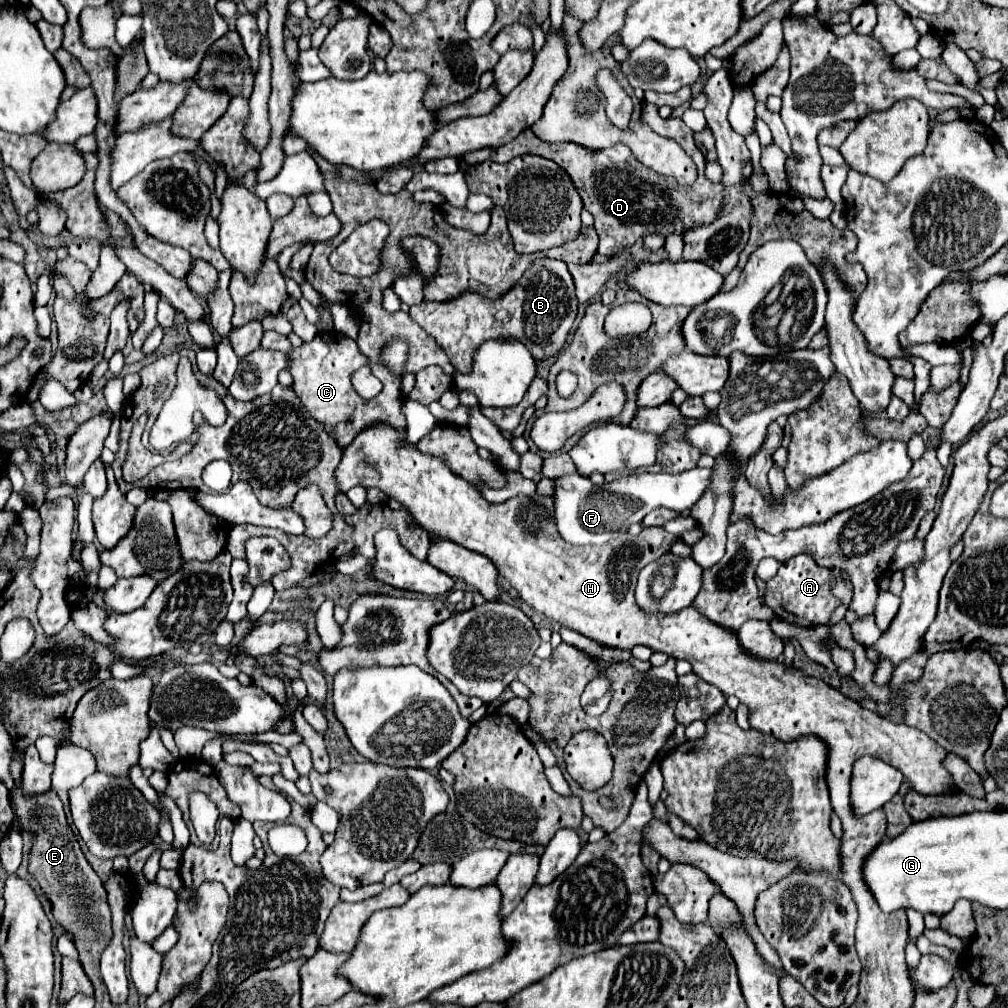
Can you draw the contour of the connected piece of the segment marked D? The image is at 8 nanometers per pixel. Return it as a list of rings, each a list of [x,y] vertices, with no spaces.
[[[656,116],[654,122],[648,122],[654,132],[658,132],[664,138],[676,140],[694,160],[698,168],[698,180],[692,188],[680,188],[674,180],[666,180],[664,176],[652,172],[652,170],[640,170],[640,164],[634,164],[634,156],[628,150],[626,144],[614,144],[604,150],[590,150],[574,142],[544,142],[530,128],[522,130],[512,142],[500,146],[500,148],[482,148],[478,152],[470,152],[464,156],[466,164],[474,166],[478,162],[508,162],[510,158],[518,154],[536,154],[548,160],[554,160],[558,166],[562,166],[570,178],[574,180],[574,186],[578,188],[578,194],[584,200],[586,210],[594,216],[594,228],[598,232],[600,244],[598,254],[602,256],[616,256],[622,250],[630,248],[634,242],[642,240],[648,234],[686,234],[694,226],[710,224],[718,218],[722,206],[724,206],[724,186],[712,184],[704,176],[706,160],[702,152],[694,144],[694,132],[678,118],[662,120]]]

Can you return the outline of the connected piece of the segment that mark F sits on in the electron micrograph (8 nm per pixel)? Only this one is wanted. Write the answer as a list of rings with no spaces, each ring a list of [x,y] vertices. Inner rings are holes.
[[[692,468],[690,472],[680,472],[678,476],[664,474],[624,474],[614,482],[604,482],[600,488],[578,474],[568,474],[556,480],[556,514],[554,522],[560,530],[562,540],[568,544],[604,544],[610,538],[626,534],[628,526],[642,522],[642,518],[658,508],[666,506],[670,510],[686,510],[694,506],[696,500],[712,484],[712,468]]]

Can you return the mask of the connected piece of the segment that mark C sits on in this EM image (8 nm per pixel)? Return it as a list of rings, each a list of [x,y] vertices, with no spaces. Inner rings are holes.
[[[322,332],[312,342],[302,344],[300,348],[292,348],[290,352],[292,364],[290,374],[294,378],[294,392],[300,398],[302,406],[310,412],[316,422],[324,424],[324,430],[338,442],[338,446],[344,450],[360,432],[362,428],[370,428],[374,424],[388,424],[398,432],[406,430],[406,418],[400,410],[404,396],[400,390],[402,380],[394,376],[384,366],[372,366],[372,374],[380,378],[384,384],[382,392],[370,400],[364,400],[356,394],[352,388],[350,376],[366,362],[366,358],[360,354],[356,342],[340,332]]]

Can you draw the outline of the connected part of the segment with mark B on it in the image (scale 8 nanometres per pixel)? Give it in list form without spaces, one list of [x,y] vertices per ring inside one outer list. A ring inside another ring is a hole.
[[[536,258],[532,262],[532,266],[522,274],[522,278],[504,296],[500,296],[496,300],[490,300],[490,298],[486,298],[478,292],[464,292],[458,298],[448,300],[448,302],[422,302],[418,306],[410,306],[408,314],[446,352],[446,356],[450,358],[450,364],[454,366],[454,370],[460,372],[460,374],[466,374],[472,368],[474,348],[478,348],[478,344],[482,344],[484,340],[494,340],[494,338],[520,340],[522,344],[528,346],[528,350],[532,352],[536,362],[556,356],[562,350],[562,346],[566,344],[568,332],[574,326],[576,314],[578,314],[578,298],[574,294],[572,276],[570,276],[564,262],[550,260],[550,258]]]

